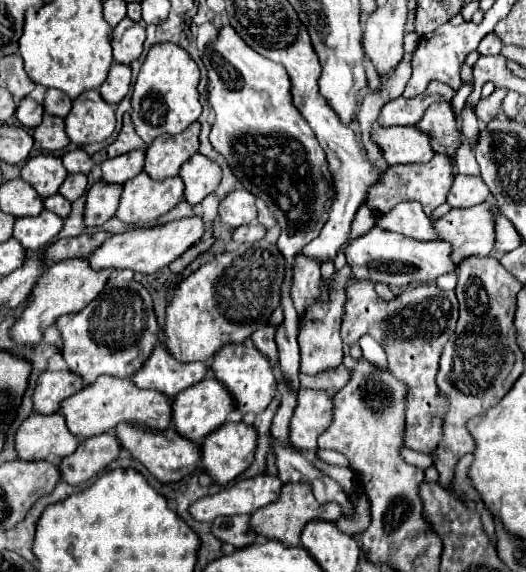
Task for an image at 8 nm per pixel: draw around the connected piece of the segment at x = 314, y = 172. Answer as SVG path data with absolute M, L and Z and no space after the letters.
M227 24L219 28L217 38L205 46L201 60L209 74L209 104L215 110L211 144L227 160L235 178L251 194L267 202L281 226L277 248L287 260L287 282L281 286L283 322L277 326L275 342L279 348L281 374L299 388L299 318L291 300L291 276L295 256L319 234L333 202L327 160L311 128L307 128L307 122L303 122L303 116L291 104L291 82L283 66L251 50L243 38L235 34L233 26Z

